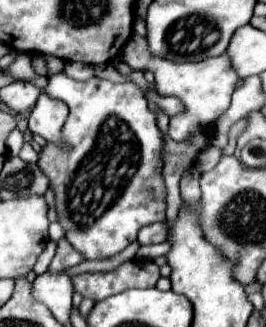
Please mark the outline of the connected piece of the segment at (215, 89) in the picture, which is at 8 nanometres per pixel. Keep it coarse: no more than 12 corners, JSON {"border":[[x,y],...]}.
{"border":[[133,34],[120,59],[155,74],[187,106],[167,134],[185,142],[229,108],[239,82],[227,54],[177,64]]}

